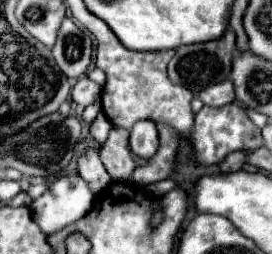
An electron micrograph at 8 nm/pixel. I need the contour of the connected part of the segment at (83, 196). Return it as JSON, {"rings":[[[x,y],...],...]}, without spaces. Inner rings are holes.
{"rings":[[[68,174],[52,182],[30,208],[40,230],[50,236],[84,218],[94,208],[94,194],[78,174]]]}

